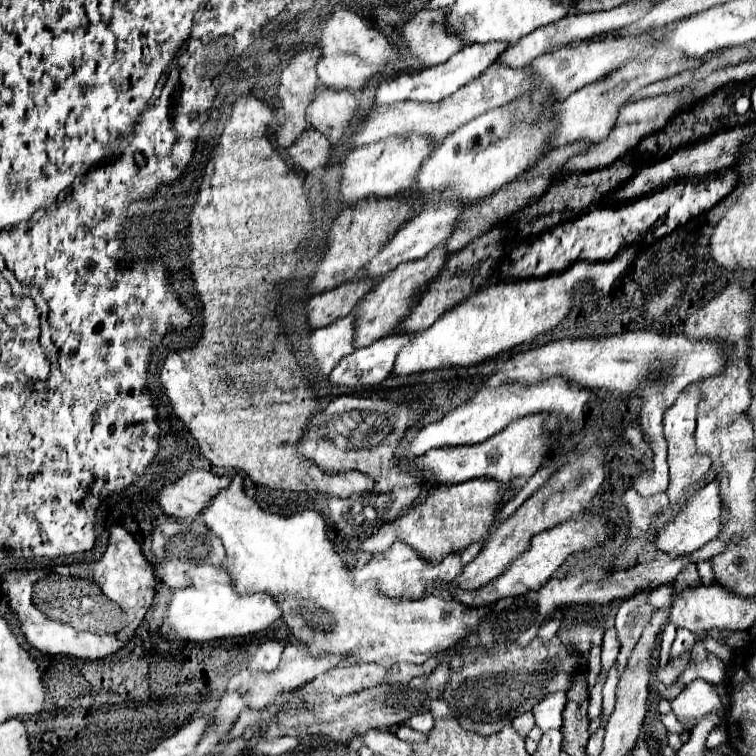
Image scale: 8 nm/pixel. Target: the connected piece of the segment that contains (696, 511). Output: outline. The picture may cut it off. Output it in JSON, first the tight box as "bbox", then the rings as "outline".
{"bbox":[656,481,722,557],"outline":[[[712,481],[704,489],[700,489],[696,495],[692,495],[686,501],[684,509],[658,531],[658,535],[656,535],[658,551],[662,551],[662,553],[666,553],[670,557],[684,557],[684,555],[690,555],[692,551],[700,549],[708,541],[716,539],[716,535],[720,533],[720,529],[722,529],[720,513],[722,513],[720,489],[718,489],[718,483]]]}

